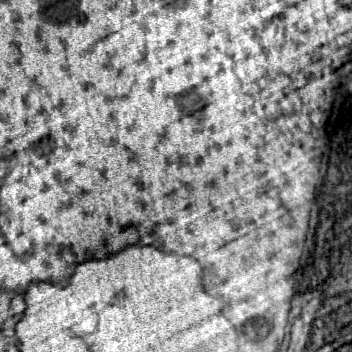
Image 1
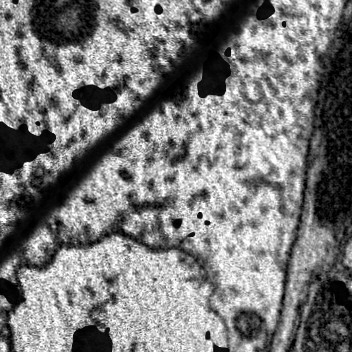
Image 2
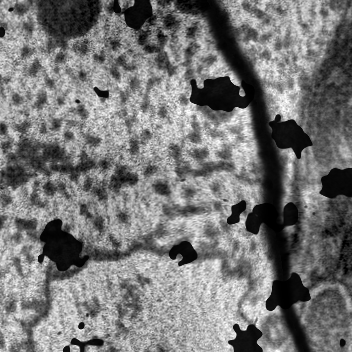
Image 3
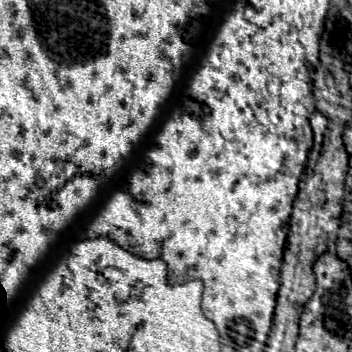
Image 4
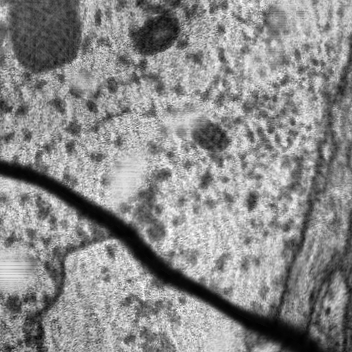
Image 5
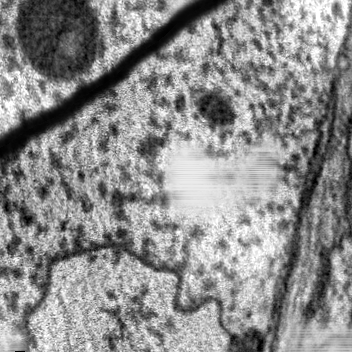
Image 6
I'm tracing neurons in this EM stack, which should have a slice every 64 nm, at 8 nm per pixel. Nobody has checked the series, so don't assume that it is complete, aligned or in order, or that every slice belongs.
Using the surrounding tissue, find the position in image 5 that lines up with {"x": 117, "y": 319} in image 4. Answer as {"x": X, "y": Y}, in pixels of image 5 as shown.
{"x": 156, "y": 312}

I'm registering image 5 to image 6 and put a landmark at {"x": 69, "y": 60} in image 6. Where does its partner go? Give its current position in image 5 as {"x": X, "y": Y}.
{"x": 55, "y": 60}

